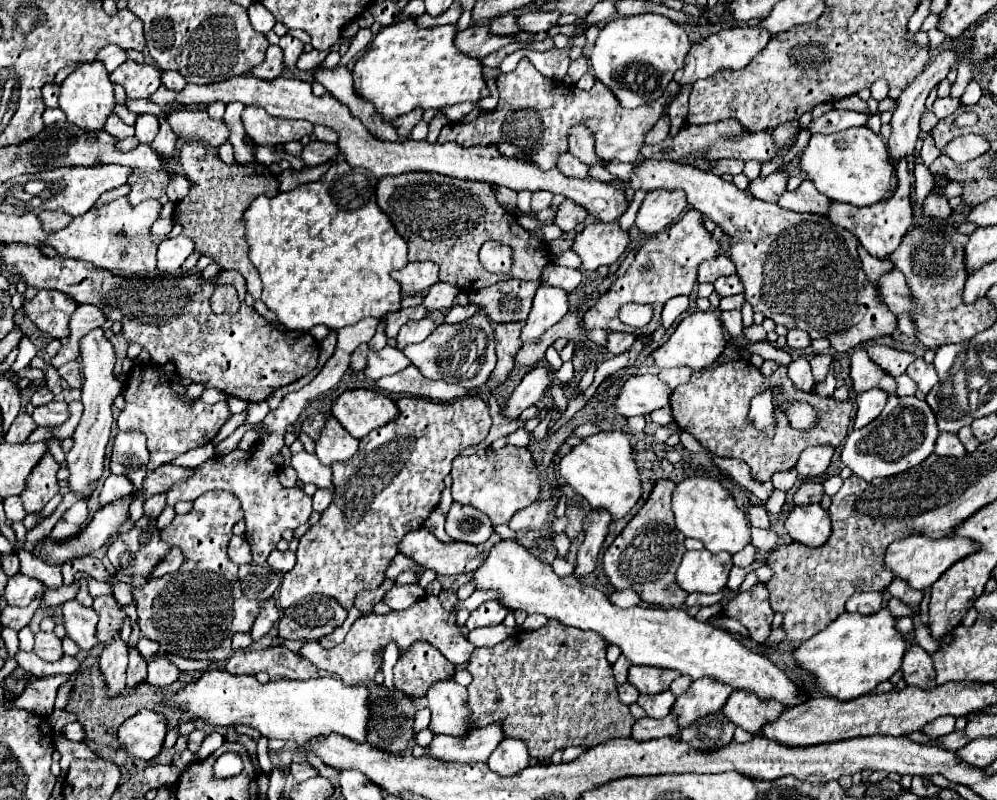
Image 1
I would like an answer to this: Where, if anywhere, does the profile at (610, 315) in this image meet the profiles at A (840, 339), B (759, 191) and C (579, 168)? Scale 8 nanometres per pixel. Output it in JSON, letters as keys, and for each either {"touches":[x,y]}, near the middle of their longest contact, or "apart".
{"A":{"touches":[696,209]},"B":"apart","C":"apart"}

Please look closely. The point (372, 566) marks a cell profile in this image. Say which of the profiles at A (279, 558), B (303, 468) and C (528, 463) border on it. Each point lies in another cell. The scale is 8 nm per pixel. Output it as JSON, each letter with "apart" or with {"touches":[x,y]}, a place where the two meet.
{"A":{"touches":[294,563]},"B":{"touches":[332,477]},"C":{"touches":[451,464]}}

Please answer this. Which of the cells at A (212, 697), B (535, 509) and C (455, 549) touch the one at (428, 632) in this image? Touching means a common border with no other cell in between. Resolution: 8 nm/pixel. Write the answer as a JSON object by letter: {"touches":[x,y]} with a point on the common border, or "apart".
{"A":{"touches":[348,684]},"B":"apart","C":"apart"}

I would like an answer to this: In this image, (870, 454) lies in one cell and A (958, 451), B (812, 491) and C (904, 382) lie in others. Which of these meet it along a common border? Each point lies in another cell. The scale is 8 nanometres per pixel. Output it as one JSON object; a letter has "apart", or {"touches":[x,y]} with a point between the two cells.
{"A":{"touches":[935,441]},"B":"apart","C":{"touches":[904,395]}}

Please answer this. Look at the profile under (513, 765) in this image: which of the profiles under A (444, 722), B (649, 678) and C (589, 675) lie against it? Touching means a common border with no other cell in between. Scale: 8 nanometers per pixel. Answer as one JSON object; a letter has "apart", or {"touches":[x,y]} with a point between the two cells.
{"A":"apart","B":"apart","C":{"touches":[523,742]}}

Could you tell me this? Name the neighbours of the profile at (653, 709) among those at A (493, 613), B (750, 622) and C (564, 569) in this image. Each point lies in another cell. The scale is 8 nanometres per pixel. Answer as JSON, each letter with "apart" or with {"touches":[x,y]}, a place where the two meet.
{"A":"apart","B":"apart","C":"apart"}

